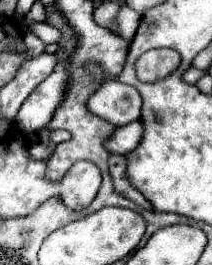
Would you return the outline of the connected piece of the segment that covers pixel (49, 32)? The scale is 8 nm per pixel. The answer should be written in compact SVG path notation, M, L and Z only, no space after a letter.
M31 23L29 29L31 29L31 33L37 35L43 43L59 43L59 39L61 39L60 31L46 23Z

